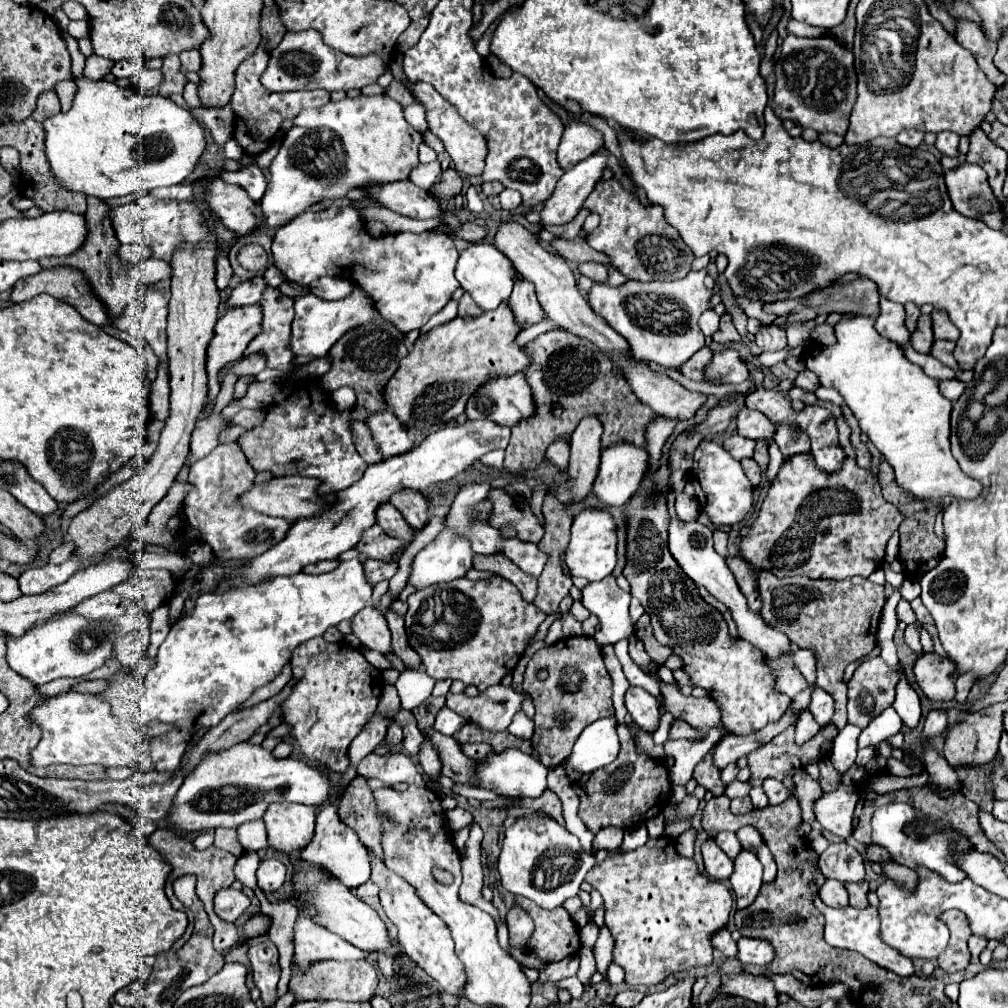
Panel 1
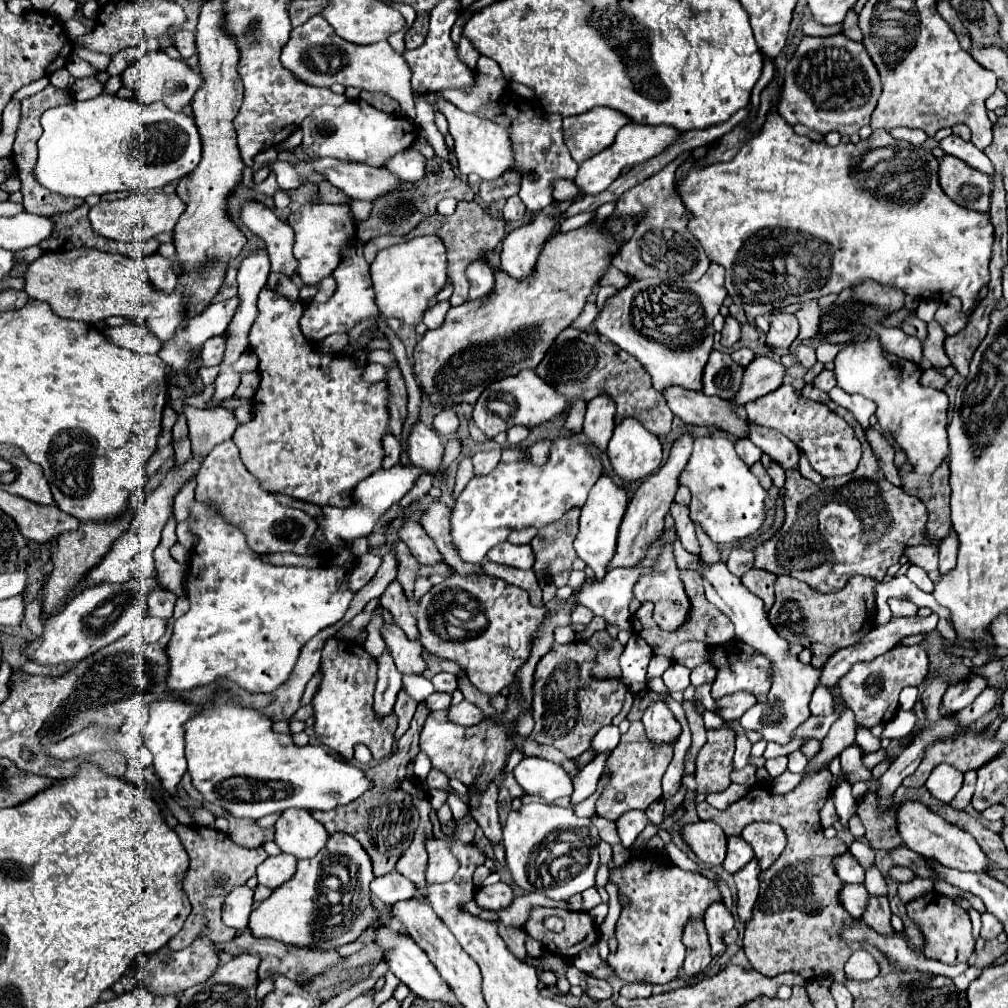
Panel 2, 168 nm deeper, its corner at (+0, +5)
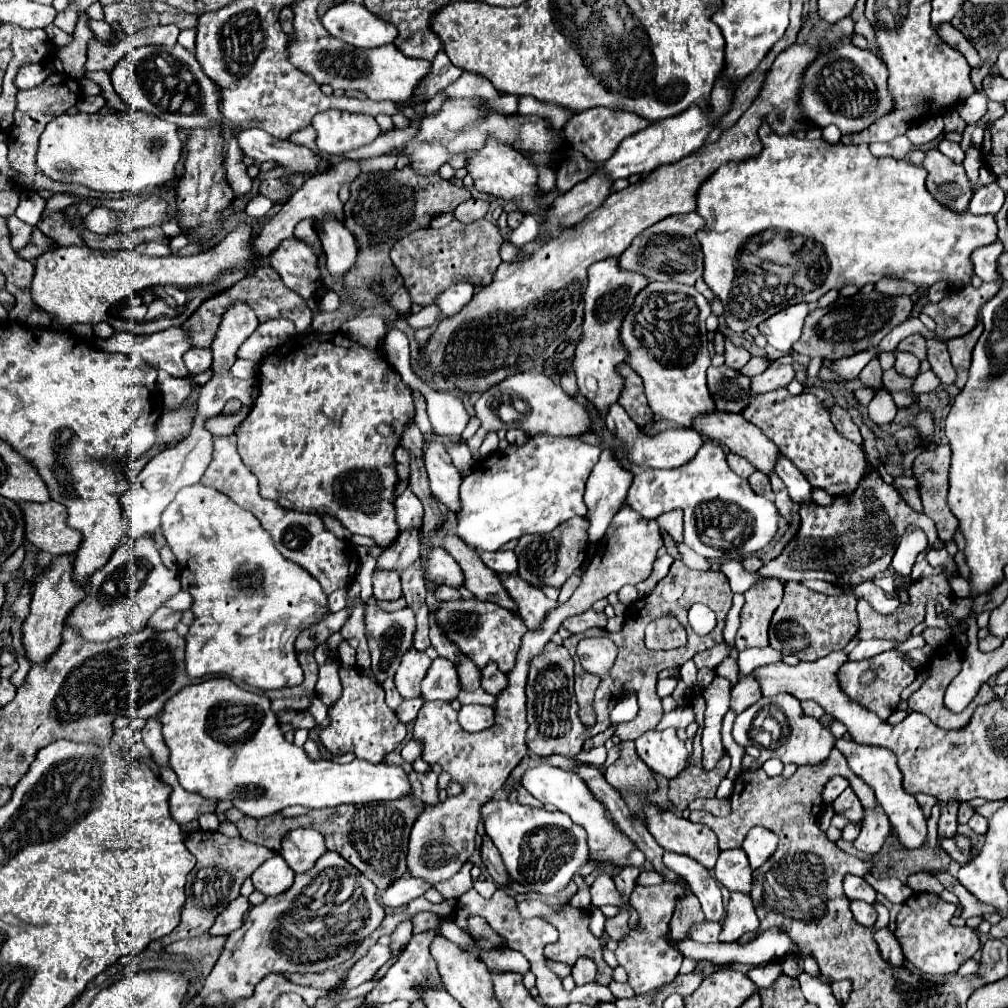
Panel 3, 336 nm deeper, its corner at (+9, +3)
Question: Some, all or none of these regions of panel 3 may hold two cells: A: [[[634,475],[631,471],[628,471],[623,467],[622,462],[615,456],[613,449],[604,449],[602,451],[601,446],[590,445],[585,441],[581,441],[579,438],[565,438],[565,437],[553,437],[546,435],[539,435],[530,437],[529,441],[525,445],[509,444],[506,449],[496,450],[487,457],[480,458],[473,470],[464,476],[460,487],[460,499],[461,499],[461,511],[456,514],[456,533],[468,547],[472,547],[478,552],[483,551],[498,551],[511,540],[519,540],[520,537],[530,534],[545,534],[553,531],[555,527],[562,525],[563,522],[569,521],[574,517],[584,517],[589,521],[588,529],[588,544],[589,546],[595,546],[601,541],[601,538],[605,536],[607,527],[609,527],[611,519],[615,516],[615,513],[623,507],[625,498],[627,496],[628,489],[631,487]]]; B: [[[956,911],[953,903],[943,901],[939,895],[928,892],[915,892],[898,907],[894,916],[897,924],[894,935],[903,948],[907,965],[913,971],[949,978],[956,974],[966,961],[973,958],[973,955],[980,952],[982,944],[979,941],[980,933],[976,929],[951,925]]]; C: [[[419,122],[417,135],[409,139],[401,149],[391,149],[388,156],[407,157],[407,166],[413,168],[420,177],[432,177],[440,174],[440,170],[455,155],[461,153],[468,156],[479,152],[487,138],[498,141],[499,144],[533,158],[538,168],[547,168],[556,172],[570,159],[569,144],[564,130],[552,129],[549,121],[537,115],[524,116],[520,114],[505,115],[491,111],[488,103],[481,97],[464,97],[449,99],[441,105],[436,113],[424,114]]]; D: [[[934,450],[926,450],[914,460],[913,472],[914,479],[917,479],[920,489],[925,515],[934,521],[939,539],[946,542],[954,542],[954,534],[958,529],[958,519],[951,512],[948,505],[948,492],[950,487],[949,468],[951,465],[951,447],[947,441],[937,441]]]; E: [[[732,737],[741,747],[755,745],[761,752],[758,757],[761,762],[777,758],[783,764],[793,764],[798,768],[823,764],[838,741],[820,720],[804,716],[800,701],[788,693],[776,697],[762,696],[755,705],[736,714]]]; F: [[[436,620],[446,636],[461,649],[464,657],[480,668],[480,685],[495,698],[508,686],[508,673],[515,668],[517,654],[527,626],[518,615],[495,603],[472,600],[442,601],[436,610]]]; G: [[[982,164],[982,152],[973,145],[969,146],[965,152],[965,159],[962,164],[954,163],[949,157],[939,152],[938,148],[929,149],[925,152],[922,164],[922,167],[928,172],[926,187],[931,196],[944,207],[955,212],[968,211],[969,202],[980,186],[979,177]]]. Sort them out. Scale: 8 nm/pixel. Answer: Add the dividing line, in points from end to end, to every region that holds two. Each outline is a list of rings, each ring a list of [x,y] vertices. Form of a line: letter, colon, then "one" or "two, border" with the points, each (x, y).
A: two, border (602, 451), (585, 483), (583, 500), (588, 509), (587, 517)
B: one
C: one
D: one
E: one
F: two, border (480, 668), (491, 659), (507, 674)
G: two, border (962, 163), (968, 178), (973, 192)

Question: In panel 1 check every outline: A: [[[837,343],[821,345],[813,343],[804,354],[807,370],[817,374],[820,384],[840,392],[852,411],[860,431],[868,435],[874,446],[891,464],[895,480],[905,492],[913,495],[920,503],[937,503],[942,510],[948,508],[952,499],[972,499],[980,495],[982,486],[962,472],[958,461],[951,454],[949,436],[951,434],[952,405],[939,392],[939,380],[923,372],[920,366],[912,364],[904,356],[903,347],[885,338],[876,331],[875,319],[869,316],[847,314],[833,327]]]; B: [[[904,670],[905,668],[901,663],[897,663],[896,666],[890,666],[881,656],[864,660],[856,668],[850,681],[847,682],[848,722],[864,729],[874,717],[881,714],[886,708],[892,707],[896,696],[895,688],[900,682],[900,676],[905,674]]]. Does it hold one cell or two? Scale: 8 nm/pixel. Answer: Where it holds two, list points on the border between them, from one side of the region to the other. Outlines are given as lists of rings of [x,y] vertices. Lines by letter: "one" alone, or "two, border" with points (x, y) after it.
A: one
B: one

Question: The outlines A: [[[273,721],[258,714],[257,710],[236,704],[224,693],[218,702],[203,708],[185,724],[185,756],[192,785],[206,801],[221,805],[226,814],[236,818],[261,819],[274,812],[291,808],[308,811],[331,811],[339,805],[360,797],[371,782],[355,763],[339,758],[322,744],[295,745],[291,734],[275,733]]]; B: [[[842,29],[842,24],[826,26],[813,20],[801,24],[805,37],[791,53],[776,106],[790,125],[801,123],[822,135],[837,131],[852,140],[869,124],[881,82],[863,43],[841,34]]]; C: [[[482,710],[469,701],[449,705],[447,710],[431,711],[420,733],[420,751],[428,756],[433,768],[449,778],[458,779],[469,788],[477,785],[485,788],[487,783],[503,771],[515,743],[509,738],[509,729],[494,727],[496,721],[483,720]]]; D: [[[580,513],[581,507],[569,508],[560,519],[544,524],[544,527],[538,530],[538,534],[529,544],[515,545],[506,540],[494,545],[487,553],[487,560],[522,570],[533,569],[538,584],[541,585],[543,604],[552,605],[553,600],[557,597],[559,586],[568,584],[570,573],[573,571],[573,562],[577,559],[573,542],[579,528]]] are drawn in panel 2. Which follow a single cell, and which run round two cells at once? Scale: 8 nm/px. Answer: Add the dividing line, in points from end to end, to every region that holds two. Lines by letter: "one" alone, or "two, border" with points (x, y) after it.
A: one
B: two, border (840, 33), (828, 36), (805, 36)
C: two, border (447, 710), (446, 715), (455, 724), (470, 725), (483, 720)
D: two, border (529, 544), (535, 555), (532, 568)

